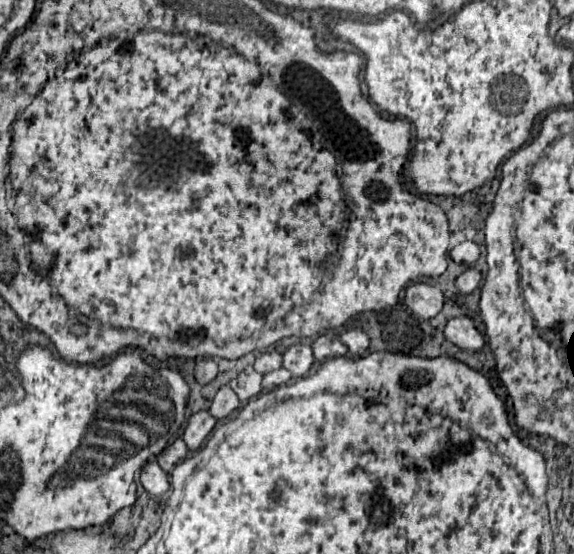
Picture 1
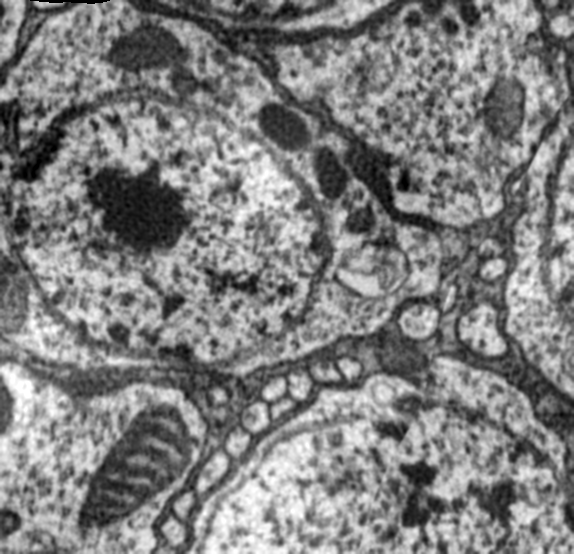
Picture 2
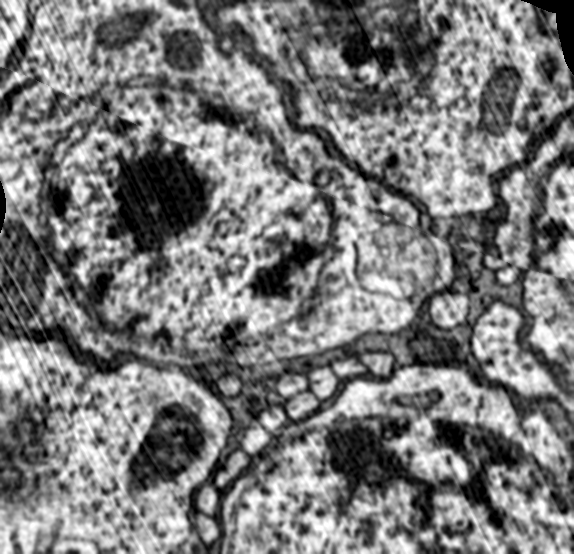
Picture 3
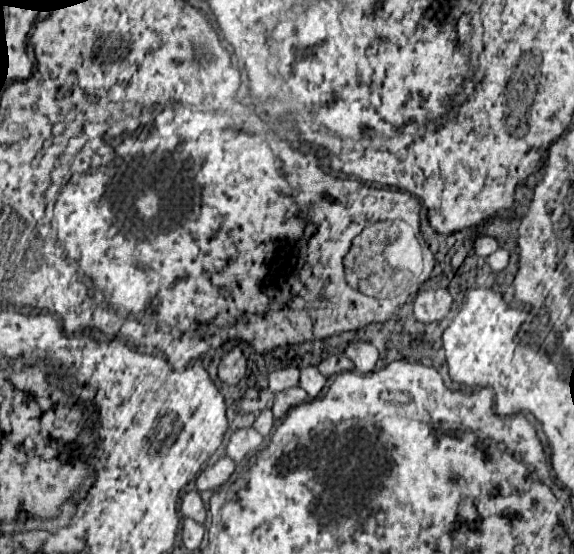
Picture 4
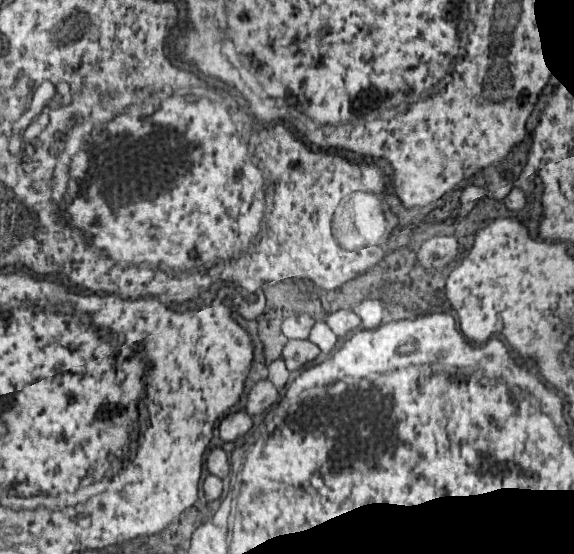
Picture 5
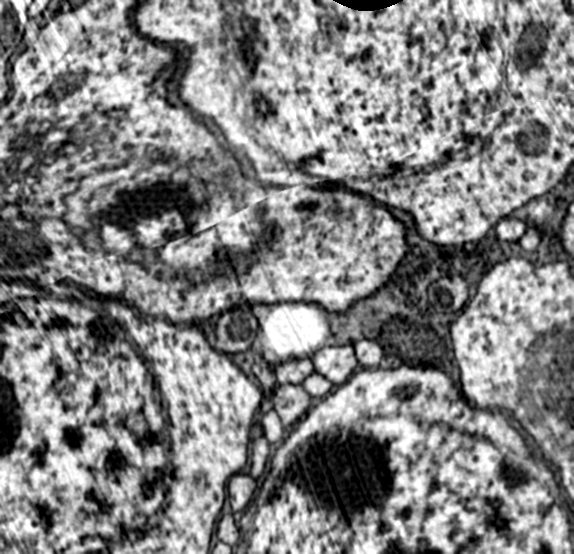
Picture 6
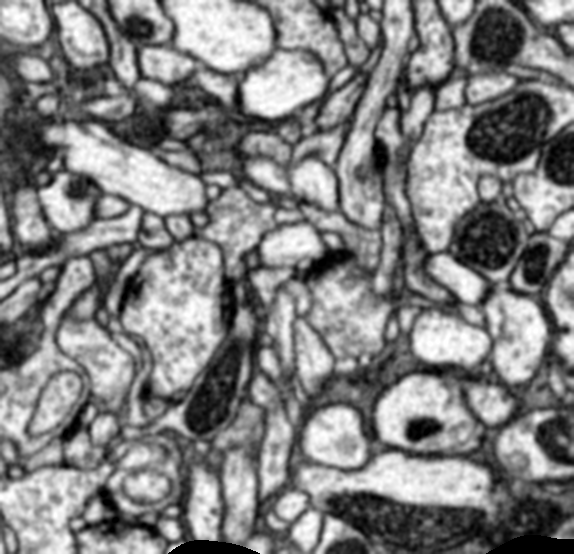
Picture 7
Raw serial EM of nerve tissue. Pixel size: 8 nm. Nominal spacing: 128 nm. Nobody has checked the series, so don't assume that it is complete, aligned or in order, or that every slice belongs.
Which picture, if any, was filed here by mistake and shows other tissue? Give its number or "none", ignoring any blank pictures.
7

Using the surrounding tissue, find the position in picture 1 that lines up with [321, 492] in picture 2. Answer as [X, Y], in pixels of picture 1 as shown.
[294, 467]

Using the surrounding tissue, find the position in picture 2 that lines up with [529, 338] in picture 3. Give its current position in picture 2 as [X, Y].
[515, 329]

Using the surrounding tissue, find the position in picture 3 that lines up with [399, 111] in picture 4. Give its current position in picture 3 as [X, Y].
[385, 107]

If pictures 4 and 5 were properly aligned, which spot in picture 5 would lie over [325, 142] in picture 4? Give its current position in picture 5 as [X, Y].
[300, 100]

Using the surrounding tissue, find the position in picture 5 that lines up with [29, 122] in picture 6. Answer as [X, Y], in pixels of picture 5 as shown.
[31, 81]

